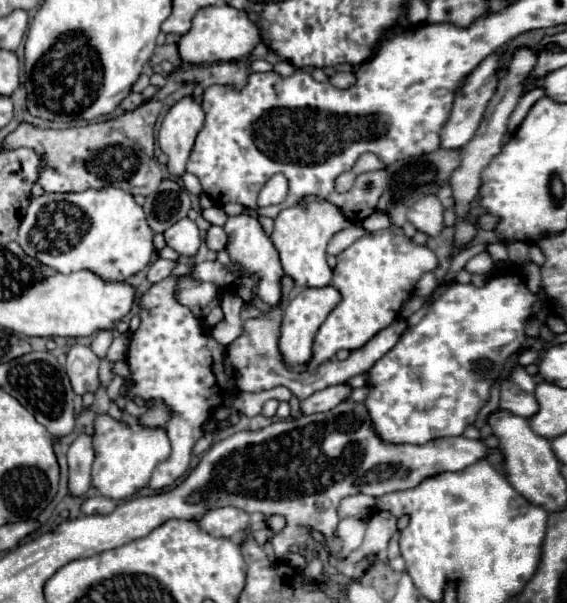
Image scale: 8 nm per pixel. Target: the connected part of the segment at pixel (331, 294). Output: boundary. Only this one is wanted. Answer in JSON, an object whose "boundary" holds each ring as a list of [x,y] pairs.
{"boundary":[[[323,286],[323,288],[305,288],[299,292],[285,308],[283,322],[281,322],[281,338],[279,338],[279,348],[283,354],[285,364],[307,364],[311,358],[311,346],[313,338],[323,324],[323,320],[329,316],[329,312],[341,302],[341,292],[333,286]]]}

